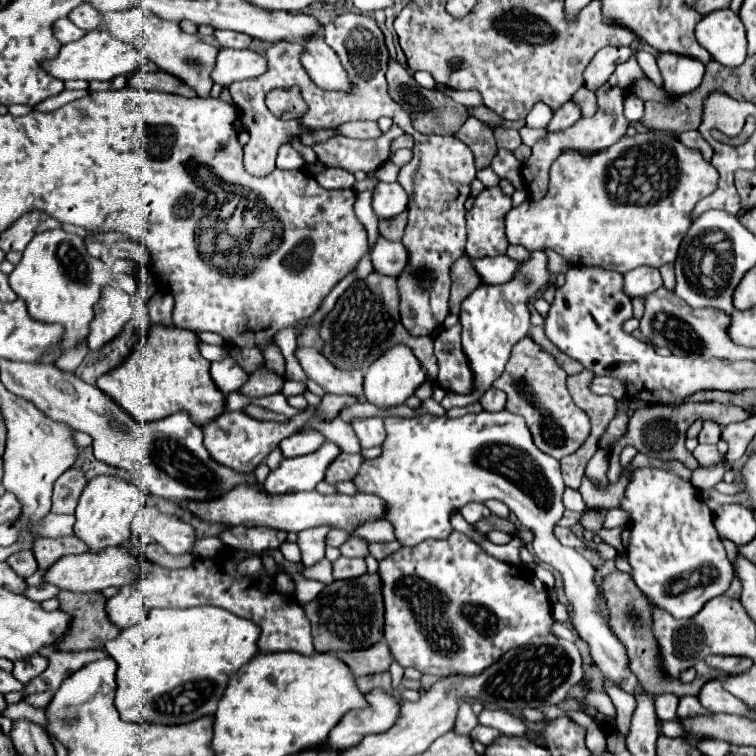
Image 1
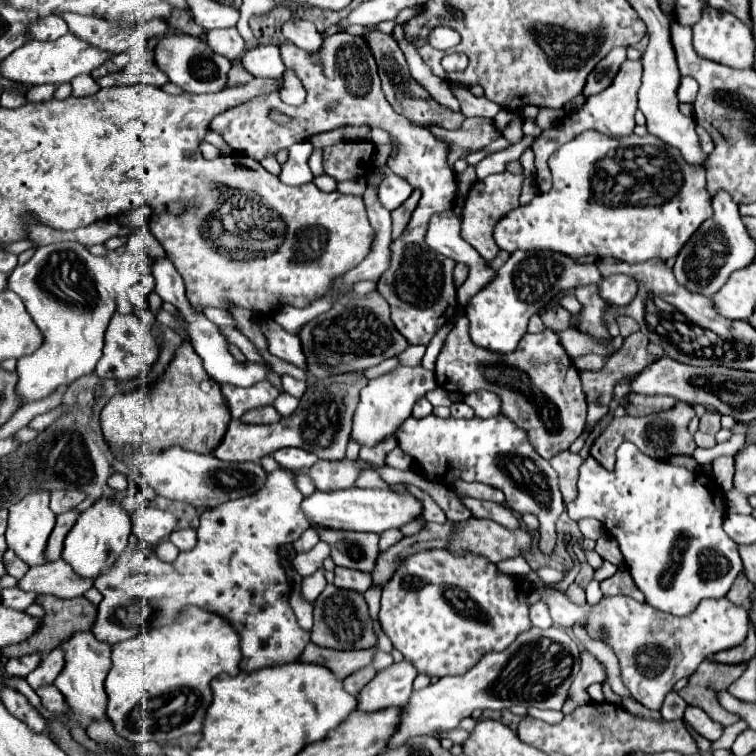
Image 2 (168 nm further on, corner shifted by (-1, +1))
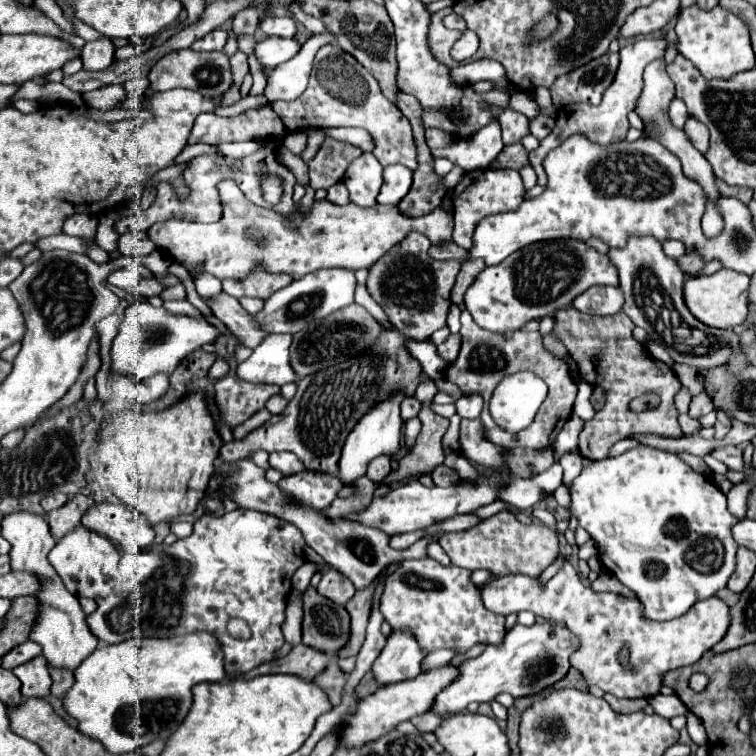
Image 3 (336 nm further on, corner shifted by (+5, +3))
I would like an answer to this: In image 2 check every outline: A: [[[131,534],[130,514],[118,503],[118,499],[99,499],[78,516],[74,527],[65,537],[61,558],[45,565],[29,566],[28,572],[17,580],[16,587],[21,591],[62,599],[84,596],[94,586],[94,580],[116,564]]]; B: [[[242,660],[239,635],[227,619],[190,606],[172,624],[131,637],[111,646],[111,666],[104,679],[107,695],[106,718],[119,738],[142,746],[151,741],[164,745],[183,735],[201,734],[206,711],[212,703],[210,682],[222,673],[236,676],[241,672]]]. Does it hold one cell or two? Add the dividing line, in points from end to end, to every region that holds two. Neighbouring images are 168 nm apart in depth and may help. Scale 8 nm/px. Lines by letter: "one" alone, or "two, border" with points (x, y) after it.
A: two, border (61, 557), (77, 574), (93, 580)
B: one

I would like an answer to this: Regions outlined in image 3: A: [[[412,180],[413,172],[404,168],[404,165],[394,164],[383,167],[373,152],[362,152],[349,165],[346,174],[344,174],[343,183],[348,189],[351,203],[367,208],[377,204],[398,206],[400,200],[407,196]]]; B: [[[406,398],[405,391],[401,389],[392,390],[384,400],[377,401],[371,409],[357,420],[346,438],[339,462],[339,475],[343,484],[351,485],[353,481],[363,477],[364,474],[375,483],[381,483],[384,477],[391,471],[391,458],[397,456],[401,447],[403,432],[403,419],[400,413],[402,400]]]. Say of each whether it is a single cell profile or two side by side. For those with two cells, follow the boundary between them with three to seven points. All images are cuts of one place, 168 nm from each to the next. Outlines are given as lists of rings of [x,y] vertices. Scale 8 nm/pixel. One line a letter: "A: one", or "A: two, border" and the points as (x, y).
A: two, border (383, 167), (382, 181), (376, 195), (377, 203)
B: two, border (392, 456), (387, 453), (376, 456), (367, 463), (366, 473)

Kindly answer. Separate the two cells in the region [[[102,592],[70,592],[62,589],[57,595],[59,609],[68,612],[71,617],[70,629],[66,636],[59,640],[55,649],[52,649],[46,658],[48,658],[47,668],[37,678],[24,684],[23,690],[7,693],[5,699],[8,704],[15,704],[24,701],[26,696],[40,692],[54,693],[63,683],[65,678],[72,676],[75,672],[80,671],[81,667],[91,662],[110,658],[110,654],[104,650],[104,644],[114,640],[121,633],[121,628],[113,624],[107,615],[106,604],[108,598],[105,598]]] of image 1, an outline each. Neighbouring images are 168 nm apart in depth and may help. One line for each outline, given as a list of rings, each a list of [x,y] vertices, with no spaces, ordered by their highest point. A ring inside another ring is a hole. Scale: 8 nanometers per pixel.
[[[62,589],[57,595],[59,609],[68,612],[71,617],[70,629],[66,636],[59,640],[55,649],[62,651],[85,651],[104,649],[104,644],[114,640],[121,633],[121,628],[113,624],[107,615],[105,598],[102,592],[70,592]]]
[[[52,649],[48,654],[47,668],[37,678],[24,684],[23,690],[7,693],[5,699],[8,704],[24,701],[26,696],[40,692],[54,693],[63,683],[65,678],[80,671],[81,667],[91,662],[110,658],[110,654],[104,649],[92,649],[85,651],[62,651]]]

